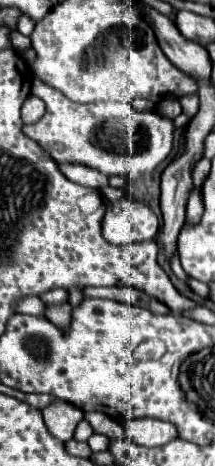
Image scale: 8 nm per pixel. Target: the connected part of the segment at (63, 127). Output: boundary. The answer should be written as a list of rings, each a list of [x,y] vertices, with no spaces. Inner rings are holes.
[[[34,83],[32,93],[46,103],[46,113],[34,125],[24,125],[24,135],[34,139],[58,165],[78,163],[92,167],[104,175],[130,175],[136,179],[142,173],[150,173],[172,151],[174,125],[170,119],[154,111],[124,109],[122,103],[96,101],[74,103],[60,91]]]

